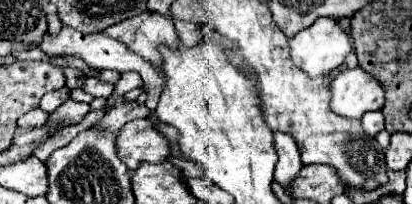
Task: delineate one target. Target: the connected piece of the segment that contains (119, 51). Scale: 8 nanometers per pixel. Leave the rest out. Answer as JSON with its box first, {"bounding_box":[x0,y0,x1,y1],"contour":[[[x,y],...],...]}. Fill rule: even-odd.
{"bounding_box":[39,26,165,110],"contour":[[[63,26],[61,32],[55,34],[55,36],[47,34],[47,36],[43,38],[43,42],[39,44],[39,48],[41,48],[47,56],[55,56],[55,54],[73,54],[73,56],[79,56],[79,58],[87,60],[87,64],[91,64],[91,66],[95,66],[95,68],[103,68],[103,70],[117,70],[117,72],[135,70],[135,72],[141,74],[141,78],[143,78],[143,82],[145,82],[145,94],[147,94],[145,106],[147,106],[149,110],[153,110],[153,108],[157,106],[157,102],[159,102],[159,96],[161,96],[161,90],[163,90],[165,80],[161,78],[161,74],[157,72],[157,68],[155,68],[149,60],[145,60],[143,56],[131,52],[131,50],[129,50],[125,44],[121,44],[119,40],[113,40],[113,38],[109,38],[109,36],[103,36],[103,34],[87,34],[87,36],[85,36],[85,34],[81,34],[81,32],[73,30],[73,28]]]}

